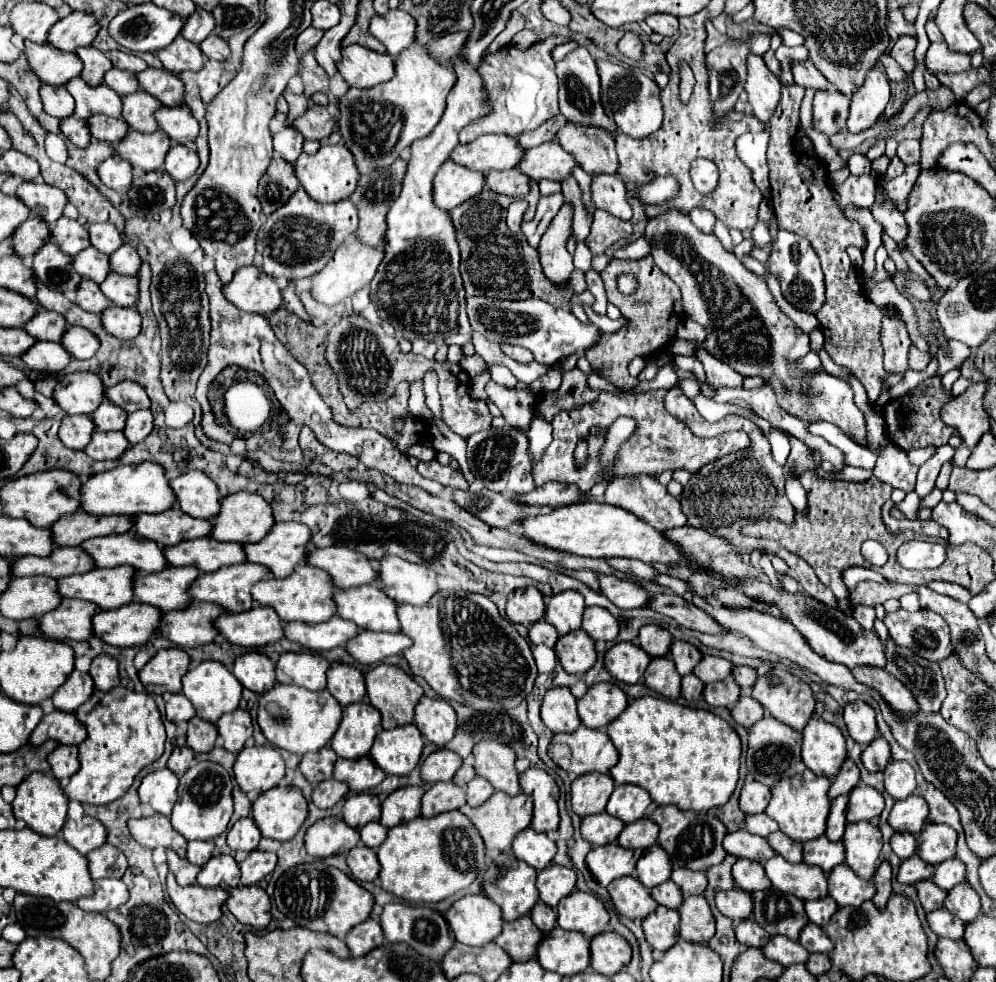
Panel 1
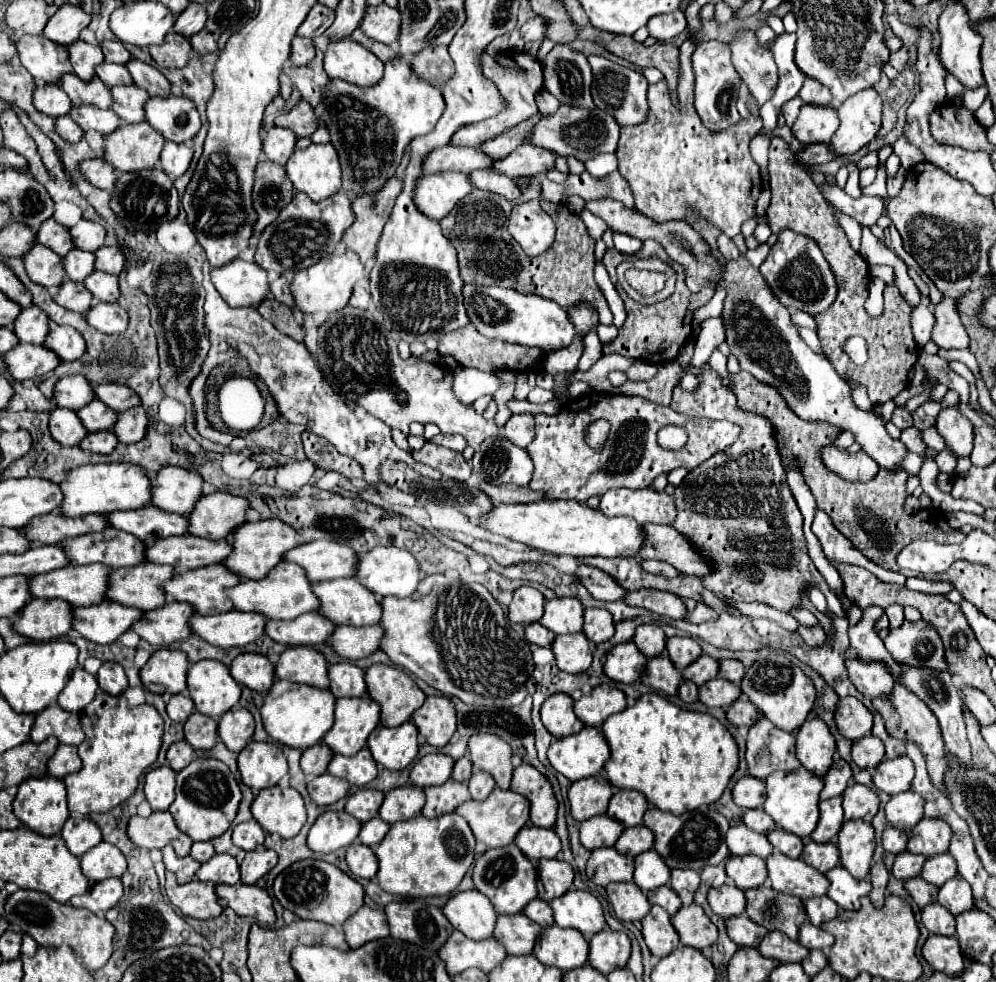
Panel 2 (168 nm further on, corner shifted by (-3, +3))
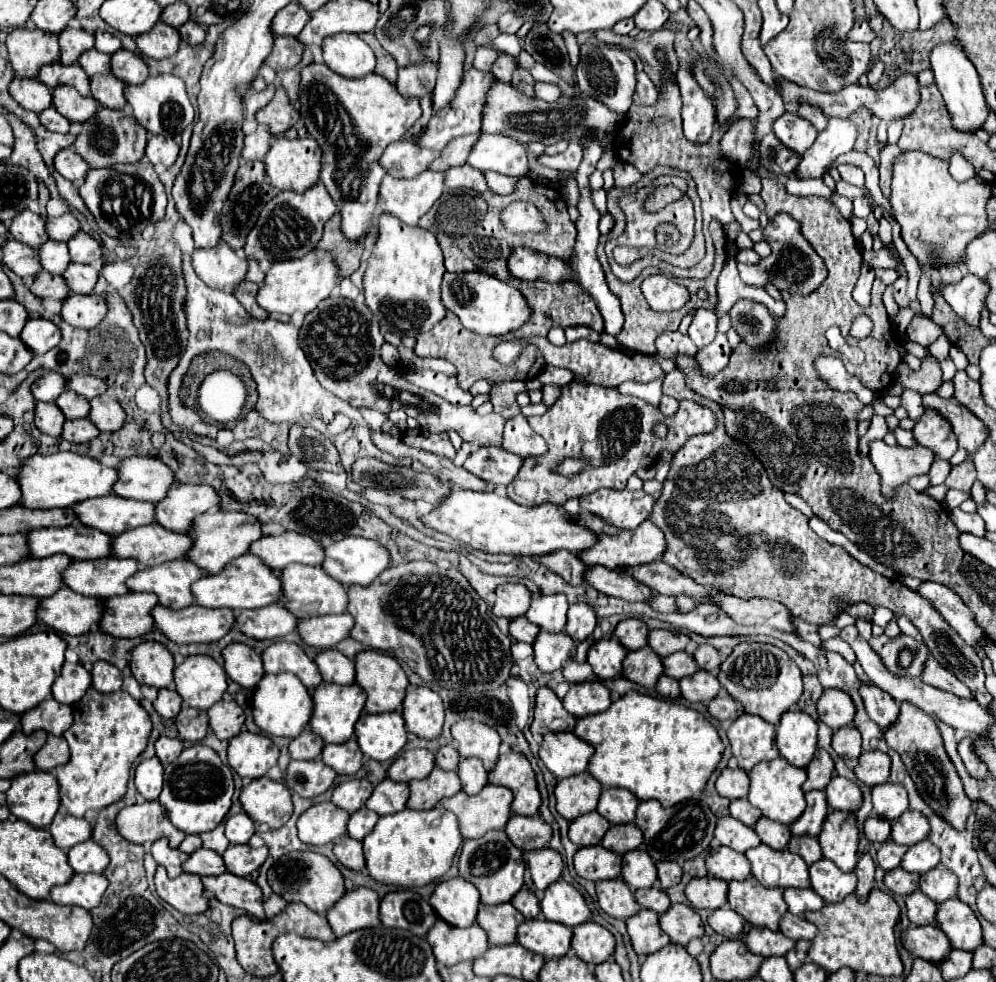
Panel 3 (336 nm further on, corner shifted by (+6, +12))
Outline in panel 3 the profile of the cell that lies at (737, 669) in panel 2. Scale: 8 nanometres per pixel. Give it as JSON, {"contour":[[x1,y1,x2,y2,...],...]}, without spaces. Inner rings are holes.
{"contour":[[701,644,701,646,695,650,693,658,697,658,697,666,699,666,701,670,707,670,707,672,711,672,711,674,717,674,717,672,719,672,721,656,719,656,719,650,715,650,713,646]]}

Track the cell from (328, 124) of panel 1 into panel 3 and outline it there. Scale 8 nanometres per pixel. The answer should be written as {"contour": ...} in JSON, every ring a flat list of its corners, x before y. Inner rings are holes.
{"contour":[[277,86,275,98,265,108,261,108,257,112,257,122,267,124,273,134,279,134,279,132,285,132,287,128,293,128,299,118,301,118,299,112,289,102,289,96,281,86]]}

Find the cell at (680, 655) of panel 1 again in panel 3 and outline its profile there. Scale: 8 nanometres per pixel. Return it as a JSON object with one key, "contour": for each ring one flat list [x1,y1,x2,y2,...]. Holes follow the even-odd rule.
{"contour":[[651,630,649,632,649,646,661,656,669,656,673,652,685,650,689,642,689,636,683,632,671,632,671,630]]}

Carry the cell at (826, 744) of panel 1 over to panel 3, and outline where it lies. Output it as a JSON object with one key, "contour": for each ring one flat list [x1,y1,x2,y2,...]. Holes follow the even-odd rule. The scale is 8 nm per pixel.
{"contour":[[787,710,777,726,775,742,789,764,805,768,817,750,817,722,803,710]]}

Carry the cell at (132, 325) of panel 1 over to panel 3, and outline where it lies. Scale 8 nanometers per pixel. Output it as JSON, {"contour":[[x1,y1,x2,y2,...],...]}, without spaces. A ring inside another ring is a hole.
{"contour":[[71,294,61,310,65,322,77,328,95,328,107,314,107,302,97,294]]}

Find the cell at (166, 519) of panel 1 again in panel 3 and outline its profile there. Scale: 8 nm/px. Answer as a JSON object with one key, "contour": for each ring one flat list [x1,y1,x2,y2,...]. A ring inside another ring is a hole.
{"contour":[[115,494,85,500,81,506,73,506,73,510,77,510,77,516,85,526,97,528,111,536,155,522,155,506,151,502,127,500]]}

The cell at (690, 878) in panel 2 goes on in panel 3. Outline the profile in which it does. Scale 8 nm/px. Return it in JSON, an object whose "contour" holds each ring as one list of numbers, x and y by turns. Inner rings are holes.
{"contour":[[657,862,657,870,659,870,659,882,661,882,663,890,681,882,683,870,677,862]]}

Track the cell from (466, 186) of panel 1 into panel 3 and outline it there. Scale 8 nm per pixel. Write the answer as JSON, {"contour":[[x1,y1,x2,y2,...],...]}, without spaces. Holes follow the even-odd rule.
{"contour":[[425,170,415,178,391,178,387,174,379,190,379,196,385,200,383,212,415,226,419,218,441,198,445,188,443,180,443,172,435,170]]}

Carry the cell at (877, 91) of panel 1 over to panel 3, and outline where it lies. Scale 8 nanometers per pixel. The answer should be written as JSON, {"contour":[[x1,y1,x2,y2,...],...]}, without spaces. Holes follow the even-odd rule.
{"contour":[[829,118,829,124,825,130,819,132,817,140,813,142,813,146,803,154,801,158,801,166,797,168,799,178,821,178,825,168,839,156,839,154,847,154,853,150,857,140,857,126,851,118]]}

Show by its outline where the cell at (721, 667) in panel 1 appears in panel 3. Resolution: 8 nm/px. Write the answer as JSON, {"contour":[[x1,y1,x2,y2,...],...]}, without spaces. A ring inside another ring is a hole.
{"contour":[[675,652,671,656,667,656,663,660,663,666,665,666,665,674,667,676,673,676,673,678,683,678,683,676,689,676,689,674,695,674,699,670,695,658,687,652]]}

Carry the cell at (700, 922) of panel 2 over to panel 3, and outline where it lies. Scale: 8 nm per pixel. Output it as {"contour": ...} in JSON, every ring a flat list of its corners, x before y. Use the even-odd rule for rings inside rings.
{"contour":[[673,904,661,918,659,924,663,932,669,934,673,944,687,944,695,936,703,936,705,928,699,914,687,904]]}

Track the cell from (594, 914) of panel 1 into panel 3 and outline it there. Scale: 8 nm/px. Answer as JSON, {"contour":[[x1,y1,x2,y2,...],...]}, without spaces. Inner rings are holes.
{"contour":[[563,878,553,882,553,886,545,890,545,896,541,900,541,912,547,920,561,922,569,928,575,928,591,918,591,910,587,908,581,892,567,884]]}

